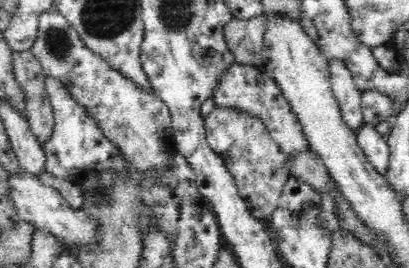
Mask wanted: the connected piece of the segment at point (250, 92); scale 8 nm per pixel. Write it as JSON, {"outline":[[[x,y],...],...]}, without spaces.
{"outline":[[[231,64],[225,70],[225,76],[221,76],[219,84],[212,90],[213,101],[217,108],[231,108],[264,122],[269,134],[276,141],[281,152],[291,156],[297,152],[307,151],[308,138],[305,136],[302,124],[297,120],[289,102],[285,99],[276,81],[265,72],[261,72],[255,66],[243,64]]]}

